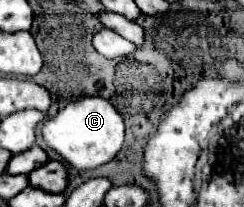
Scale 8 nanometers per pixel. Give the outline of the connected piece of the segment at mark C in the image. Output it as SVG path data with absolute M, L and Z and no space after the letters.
M83 97L79 101L67 103L55 117L43 121L41 133L47 147L57 151L67 165L83 171L95 169L111 161L119 153L125 139L125 125L121 115L113 109L107 99Z

